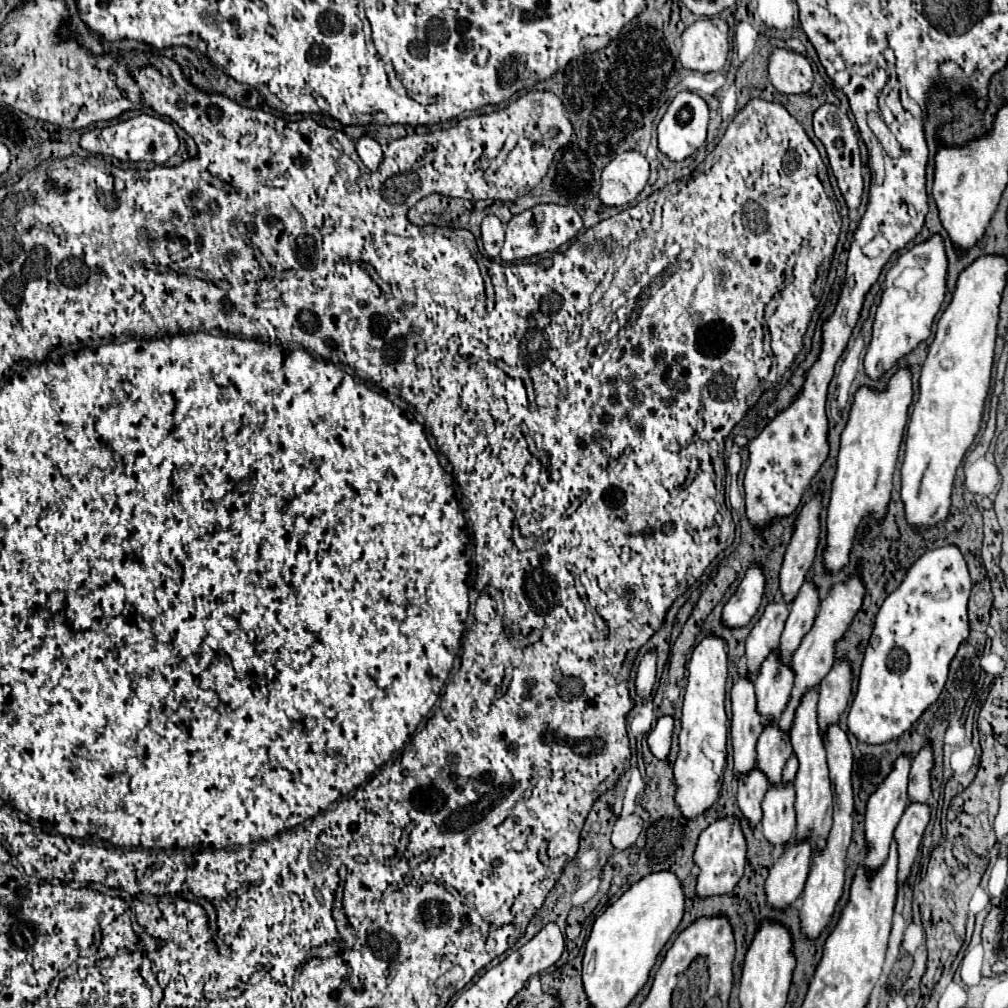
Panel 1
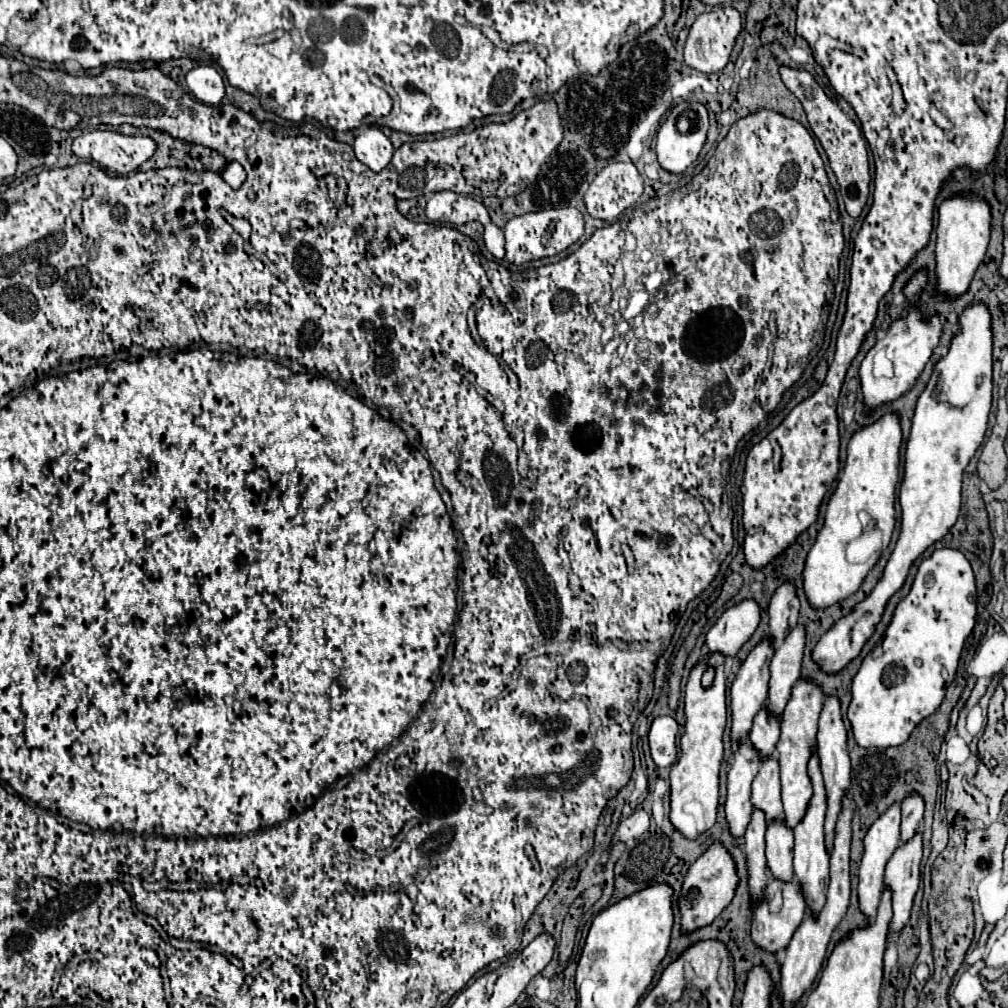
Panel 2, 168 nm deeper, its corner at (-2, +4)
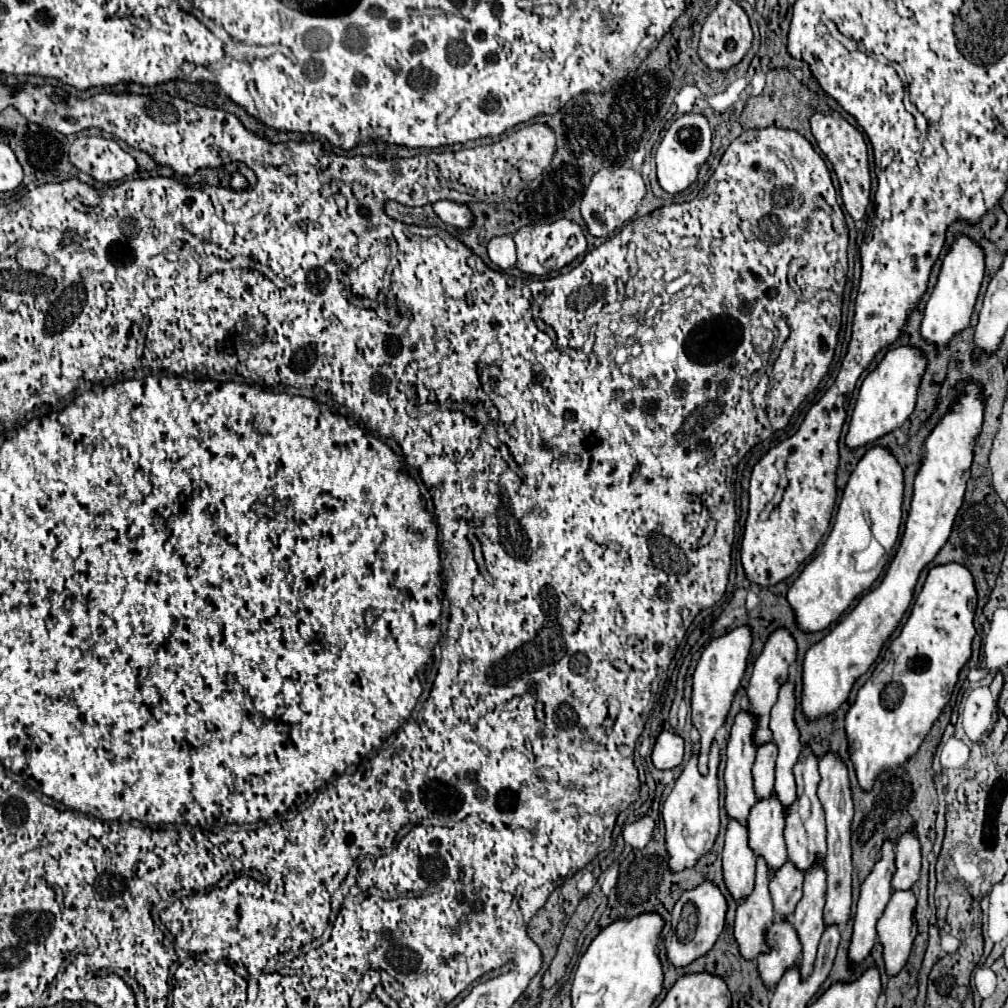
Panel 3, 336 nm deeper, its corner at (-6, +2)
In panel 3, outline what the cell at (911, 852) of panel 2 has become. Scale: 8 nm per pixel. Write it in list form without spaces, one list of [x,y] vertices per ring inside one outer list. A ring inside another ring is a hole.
[[[897,891],[891,895],[883,917],[877,923],[877,937],[883,947],[883,963],[889,977],[897,975],[907,963],[917,925],[913,921],[915,891]]]

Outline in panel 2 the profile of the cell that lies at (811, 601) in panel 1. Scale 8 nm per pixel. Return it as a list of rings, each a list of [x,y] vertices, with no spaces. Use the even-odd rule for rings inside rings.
[[[799,621],[783,643],[775,647],[769,681],[769,709],[781,715],[785,701],[791,697],[791,687],[801,675],[801,661],[805,649],[805,625]]]

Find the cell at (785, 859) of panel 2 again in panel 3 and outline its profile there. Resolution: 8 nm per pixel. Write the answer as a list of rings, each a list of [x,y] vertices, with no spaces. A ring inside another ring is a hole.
[[[785,863],[777,875],[771,875],[769,883],[771,901],[777,919],[789,919],[803,897],[803,875],[793,867],[793,863]]]

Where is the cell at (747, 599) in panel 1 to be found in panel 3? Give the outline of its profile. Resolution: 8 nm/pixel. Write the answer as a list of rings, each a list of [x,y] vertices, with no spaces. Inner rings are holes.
[[[737,627],[731,633],[713,639],[707,649],[703,651],[695,675],[693,675],[693,699],[691,699],[691,721],[693,727],[699,731],[699,773],[705,775],[707,773],[707,757],[709,757],[709,749],[715,741],[717,731],[723,727],[727,713],[731,709],[733,697],[739,689],[741,677],[745,673],[745,665],[747,665],[747,655],[749,655],[749,647],[751,647],[751,629],[749,627]]]

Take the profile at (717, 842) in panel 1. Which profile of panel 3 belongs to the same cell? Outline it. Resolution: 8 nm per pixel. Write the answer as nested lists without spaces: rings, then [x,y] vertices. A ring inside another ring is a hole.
[[[709,881],[701,883],[699,887],[691,889],[691,891],[683,891],[683,895],[679,897],[679,901],[675,903],[675,907],[671,911],[671,931],[665,939],[669,963],[673,967],[687,967],[695,959],[703,957],[713,947],[713,943],[717,941],[717,937],[723,931],[725,911],[727,911],[725,897]]]

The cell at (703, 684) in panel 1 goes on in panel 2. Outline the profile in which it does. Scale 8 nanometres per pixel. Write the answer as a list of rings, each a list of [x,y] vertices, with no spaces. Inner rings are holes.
[[[719,651],[705,653],[699,657],[695,667],[689,673],[687,685],[685,685],[685,733],[681,735],[681,757],[671,767],[671,823],[675,829],[679,829],[685,837],[695,839],[699,833],[713,827],[717,817],[717,801],[719,801],[719,769],[723,763],[723,733],[727,723],[727,705],[725,705],[725,655]],[[713,669],[715,679],[711,687],[703,687],[701,677]]]

